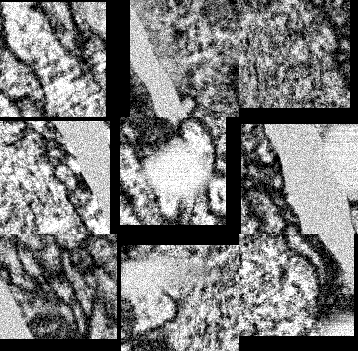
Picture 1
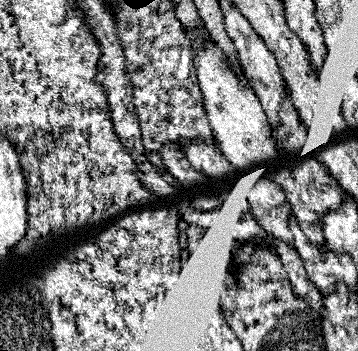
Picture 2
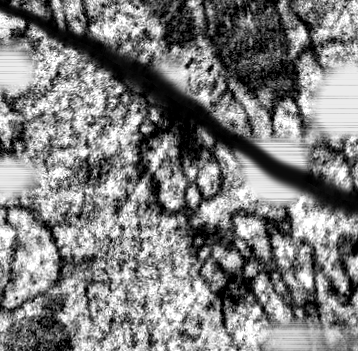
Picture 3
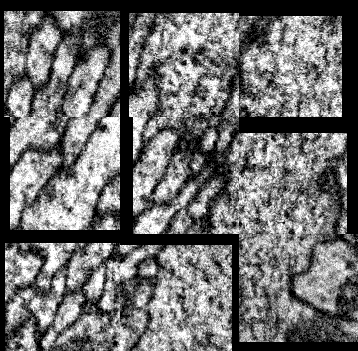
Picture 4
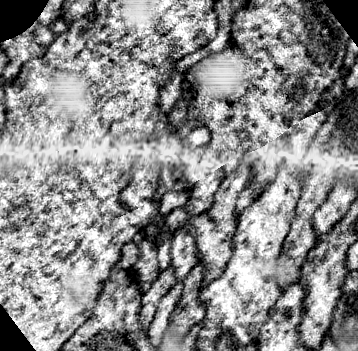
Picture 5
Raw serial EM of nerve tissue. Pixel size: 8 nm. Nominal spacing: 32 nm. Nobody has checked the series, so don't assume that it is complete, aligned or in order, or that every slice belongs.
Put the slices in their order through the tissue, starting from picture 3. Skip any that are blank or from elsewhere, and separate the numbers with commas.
3, 5, 1, 4, 2

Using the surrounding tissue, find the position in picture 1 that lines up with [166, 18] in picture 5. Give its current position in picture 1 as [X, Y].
[269, 295]

